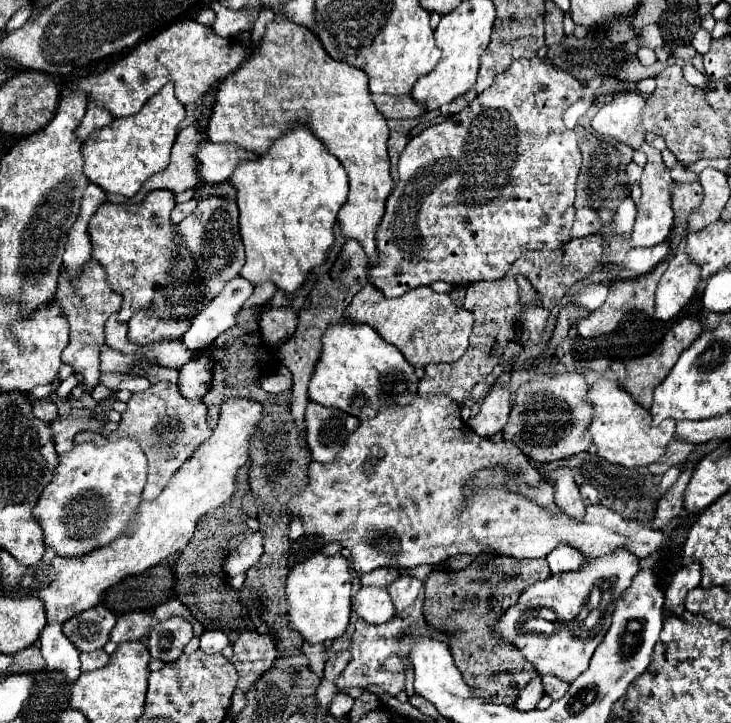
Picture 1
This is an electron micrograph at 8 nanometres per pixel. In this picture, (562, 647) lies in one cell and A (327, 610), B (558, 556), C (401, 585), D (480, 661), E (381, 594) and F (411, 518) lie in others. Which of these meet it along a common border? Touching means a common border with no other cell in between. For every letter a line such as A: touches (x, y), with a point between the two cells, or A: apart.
A: apart
B: touches (571, 570)
C: apart
D: touches (512, 642)
E: apart
F: touches (613, 551)

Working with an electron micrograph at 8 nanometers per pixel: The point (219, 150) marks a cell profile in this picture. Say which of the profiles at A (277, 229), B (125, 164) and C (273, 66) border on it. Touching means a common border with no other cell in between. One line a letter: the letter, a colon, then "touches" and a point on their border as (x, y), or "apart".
A: touches (239, 163)
B: apart
C: touches (232, 143)

